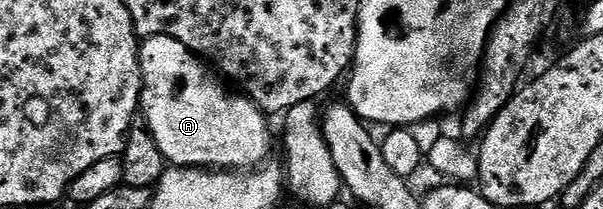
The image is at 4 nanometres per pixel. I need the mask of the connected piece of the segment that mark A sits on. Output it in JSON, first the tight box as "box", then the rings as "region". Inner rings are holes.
{"box":[139,35,271,169],"region":[[[164,35],[143,39],[139,48],[139,64],[143,74],[141,114],[153,133],[153,141],[157,141],[157,149],[161,149],[168,164],[200,169],[255,169],[268,158],[266,155],[271,151],[268,116],[246,95],[234,90],[226,91],[222,87],[224,84],[205,66],[204,60],[185,49],[181,41]]]}

